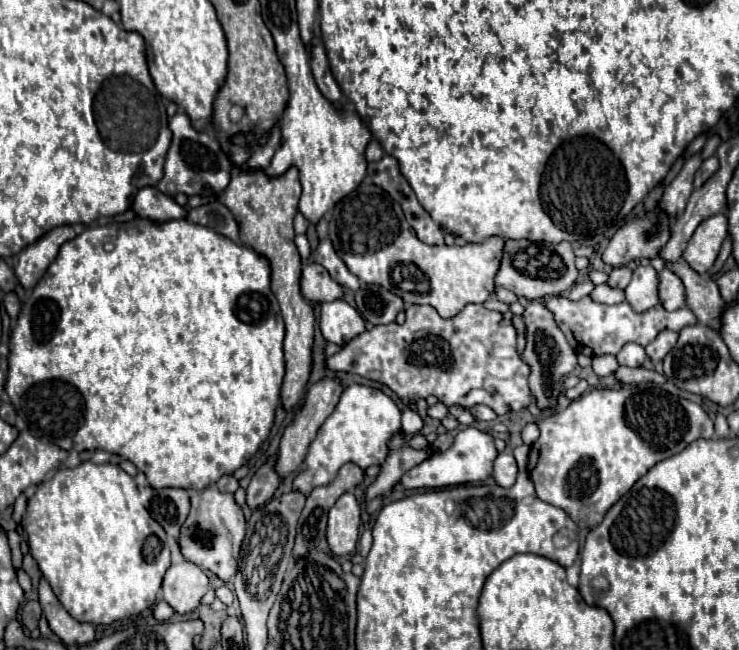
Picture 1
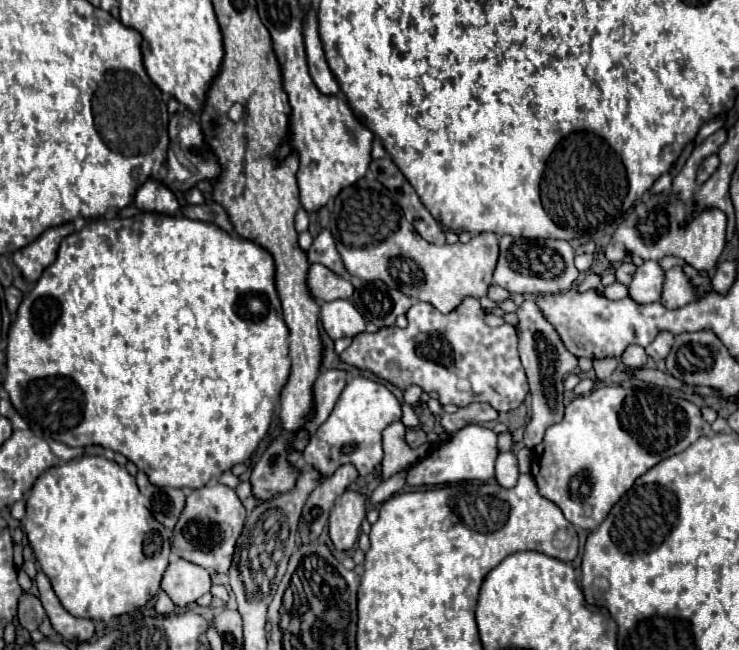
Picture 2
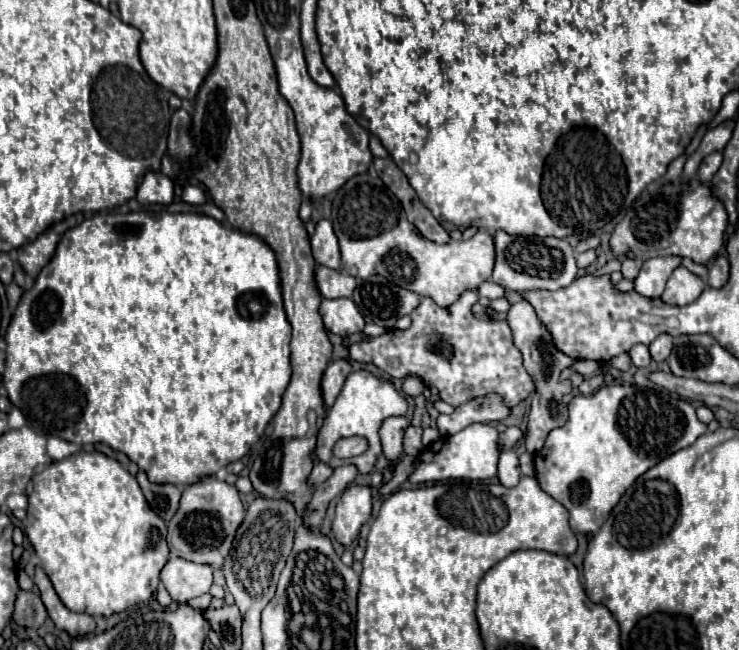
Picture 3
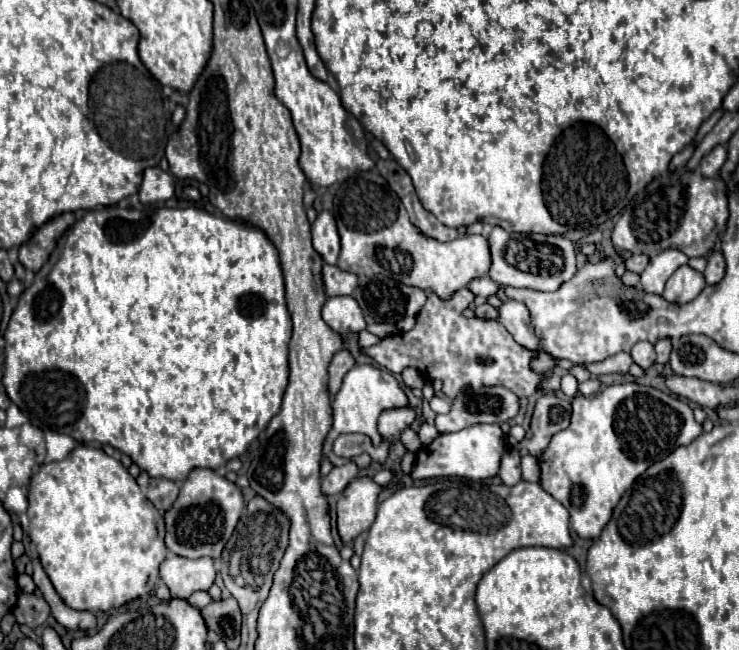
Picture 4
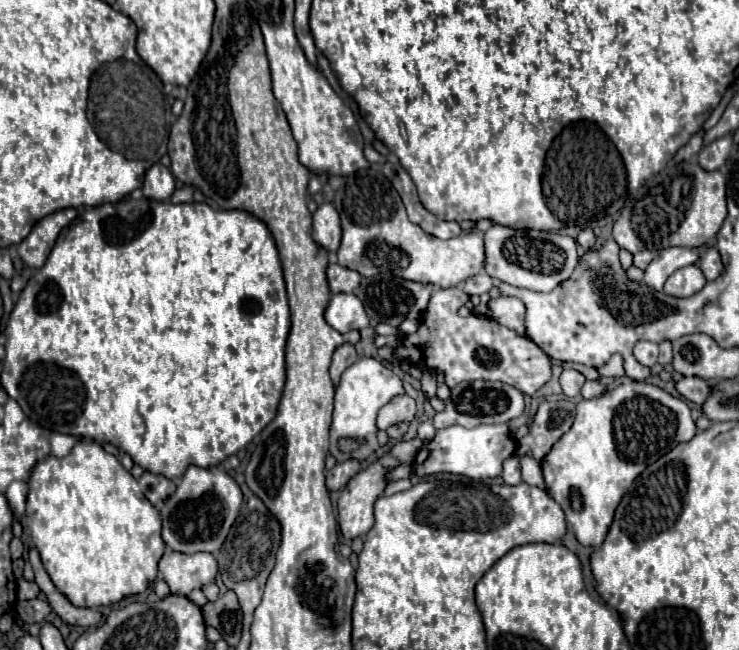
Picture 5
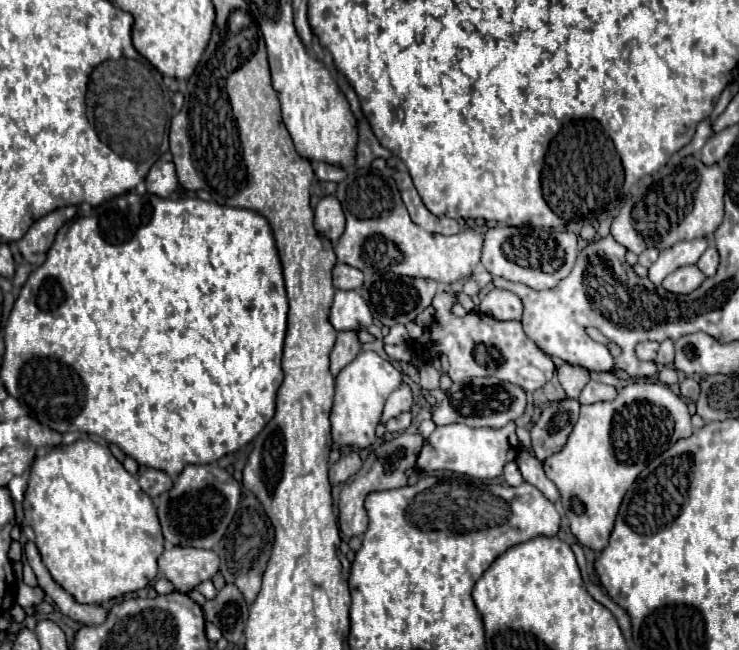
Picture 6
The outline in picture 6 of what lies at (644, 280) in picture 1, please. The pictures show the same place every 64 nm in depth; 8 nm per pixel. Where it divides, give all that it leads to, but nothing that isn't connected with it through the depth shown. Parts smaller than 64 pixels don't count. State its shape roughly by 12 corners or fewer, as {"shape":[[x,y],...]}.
{"shape":[[708,238],[678,242],[662,250],[648,268],[648,280],[660,286],[668,274],[696,264]]}

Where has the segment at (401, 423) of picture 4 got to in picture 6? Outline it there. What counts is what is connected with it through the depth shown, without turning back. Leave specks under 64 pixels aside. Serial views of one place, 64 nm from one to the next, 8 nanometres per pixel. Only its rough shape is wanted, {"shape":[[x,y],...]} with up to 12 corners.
{"shape":[[406,384],[390,394],[380,422],[410,412],[412,392]]}

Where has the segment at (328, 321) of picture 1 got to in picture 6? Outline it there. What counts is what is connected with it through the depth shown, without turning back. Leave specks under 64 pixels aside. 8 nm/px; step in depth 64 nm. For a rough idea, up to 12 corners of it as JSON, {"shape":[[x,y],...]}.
{"shape":[[336,290],[328,320],[338,332],[368,328],[372,314],[354,290]]}

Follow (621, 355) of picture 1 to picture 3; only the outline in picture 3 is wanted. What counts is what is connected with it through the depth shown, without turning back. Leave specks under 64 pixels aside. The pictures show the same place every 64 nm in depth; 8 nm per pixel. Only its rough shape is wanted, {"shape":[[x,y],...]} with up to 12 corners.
{"shape":[[644,344],[632,346],[628,354],[636,368],[650,364]]}

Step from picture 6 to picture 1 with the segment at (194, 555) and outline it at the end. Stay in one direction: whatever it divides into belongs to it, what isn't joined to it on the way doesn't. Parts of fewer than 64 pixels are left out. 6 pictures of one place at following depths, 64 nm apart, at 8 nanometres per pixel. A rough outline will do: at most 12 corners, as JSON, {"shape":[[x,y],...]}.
{"shape":[[188,560],[172,564],[162,598],[182,616],[206,592],[204,570]]}

